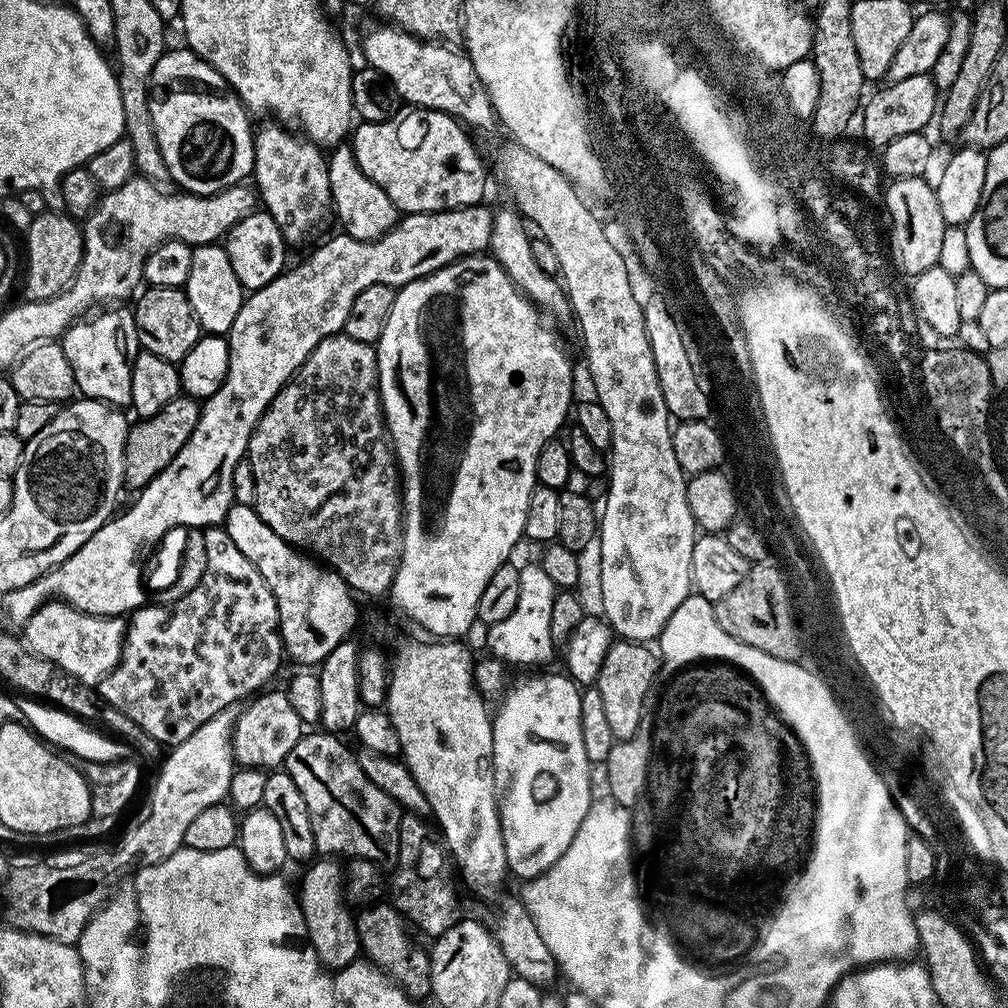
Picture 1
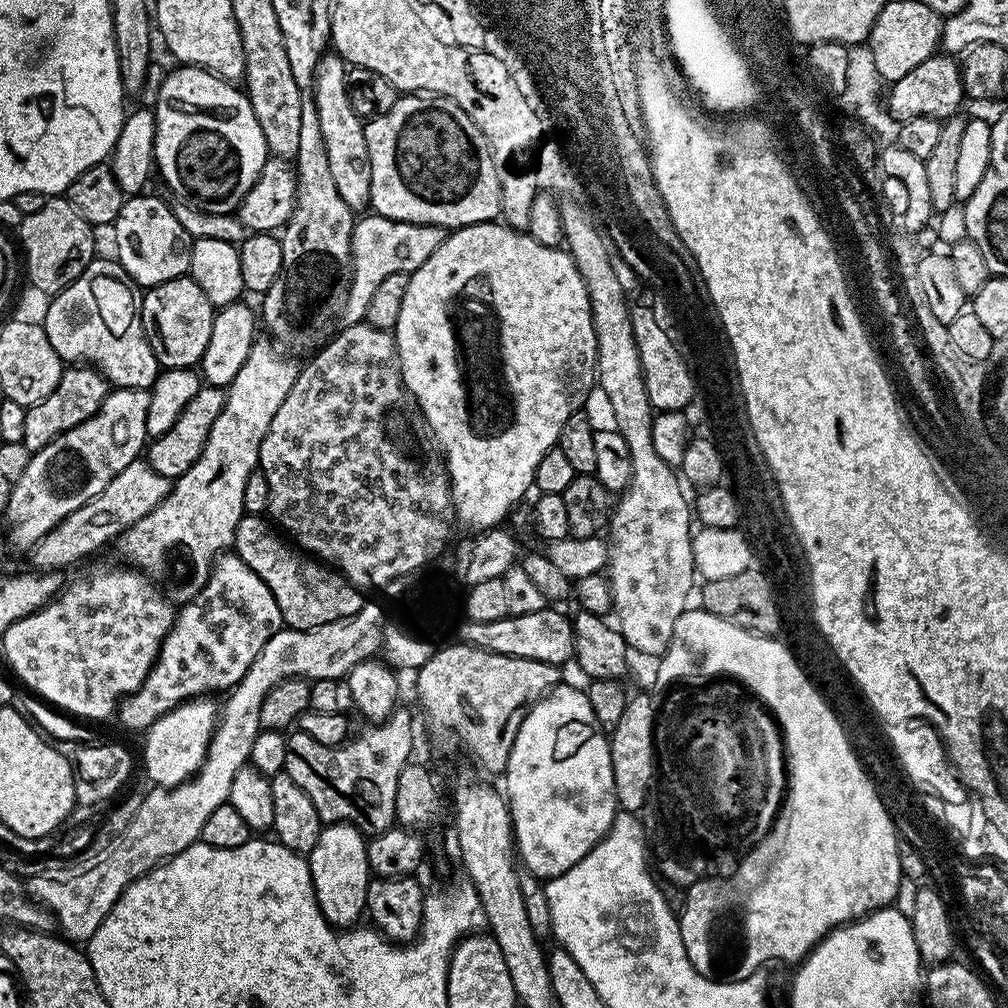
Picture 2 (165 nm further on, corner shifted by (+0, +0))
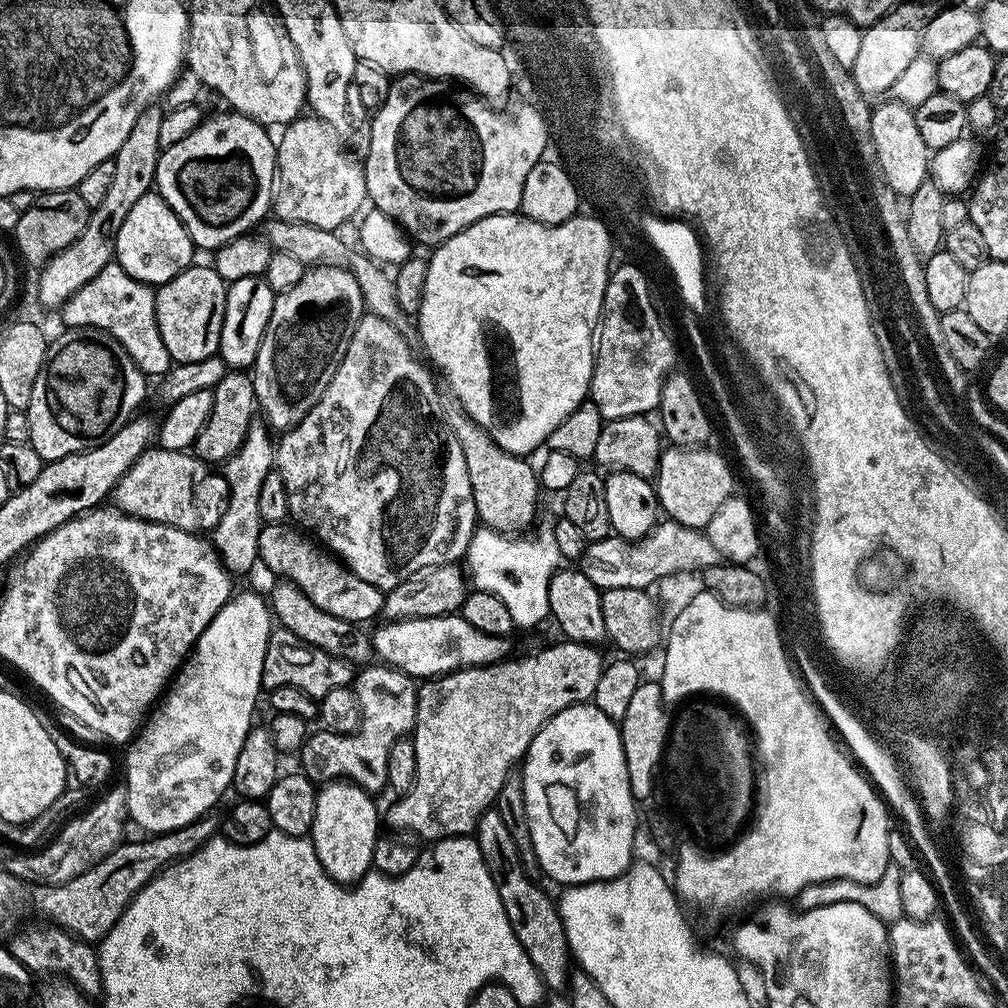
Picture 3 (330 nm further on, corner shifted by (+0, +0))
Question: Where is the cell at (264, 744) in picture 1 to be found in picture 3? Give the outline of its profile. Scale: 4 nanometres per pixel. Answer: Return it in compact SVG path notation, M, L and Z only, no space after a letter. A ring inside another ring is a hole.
M277 627L268 639L266 658L262 662L262 685L265 689L281 688L289 684L302 690L307 696L319 702L330 690L338 690L351 685L354 679L354 666L341 656L326 654L326 650L318 650L313 644L297 640L290 630Z

